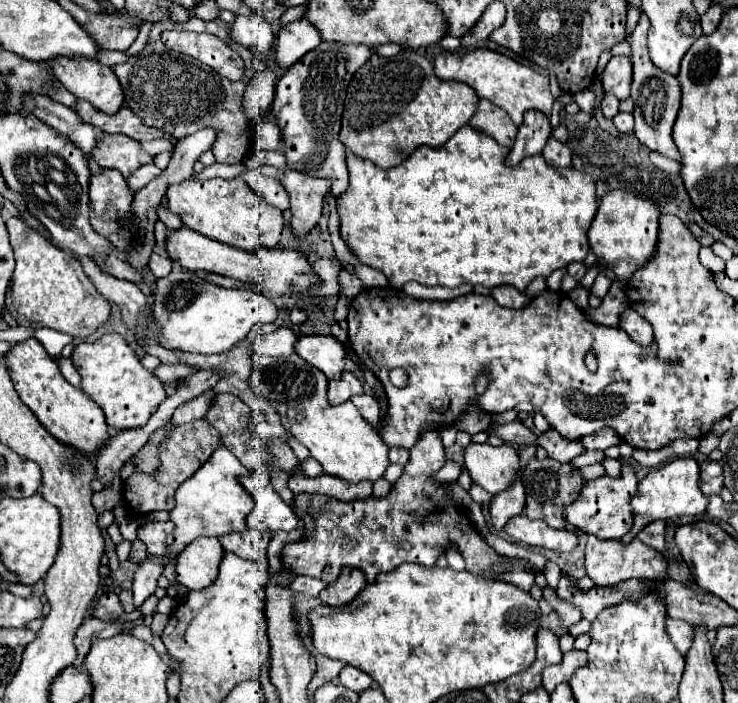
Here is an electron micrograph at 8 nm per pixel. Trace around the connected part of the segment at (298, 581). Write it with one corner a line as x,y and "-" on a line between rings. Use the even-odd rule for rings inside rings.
295,577
291,581
291,591
293,593
307,593
307,595
313,595
317,597
319,591
325,587
325,583
321,579
311,579
311,577

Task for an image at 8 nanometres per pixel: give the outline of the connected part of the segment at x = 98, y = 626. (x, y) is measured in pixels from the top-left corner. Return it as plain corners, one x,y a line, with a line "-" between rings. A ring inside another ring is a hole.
91,617
85,619
83,627
79,627
77,635
75,635
75,647
77,647
77,657
75,657
75,667
79,667
85,659
85,655
89,653
91,645
95,639
107,639
113,637
117,633
121,633
121,623
113,621
113,623
93,623

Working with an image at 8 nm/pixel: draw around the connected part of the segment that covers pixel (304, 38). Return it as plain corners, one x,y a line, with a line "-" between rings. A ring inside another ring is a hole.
307,19
293,21
277,33
277,47
275,47
275,63
281,69
289,69
293,63
297,63
305,53
315,49
321,43
319,31
311,27

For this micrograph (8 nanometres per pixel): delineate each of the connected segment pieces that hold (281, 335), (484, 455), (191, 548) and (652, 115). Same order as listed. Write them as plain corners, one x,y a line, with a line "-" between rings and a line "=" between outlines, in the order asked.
281,327
271,335
261,335
253,341
253,349
259,355
271,355
271,357
287,357
293,353
293,345
297,341
297,335
291,327
=
469,443
463,451
463,459
473,483
481,485
491,495
505,491
521,471
517,451
511,445
491,447
487,443
=
199,537
191,541
175,561
175,579
187,589
205,589
217,579
223,547
217,537
=
643,13
635,31
629,37
633,55
631,55
631,63
633,63
633,83
631,83
631,99
635,101
635,137
651,151
659,151
665,157
671,157
675,161
679,161
679,151
673,143
671,137
671,127
675,123
679,105
681,105
681,87
675,75
667,75
665,71
659,71
659,67
655,67
649,59
649,51
647,51
647,29
649,29
649,19

